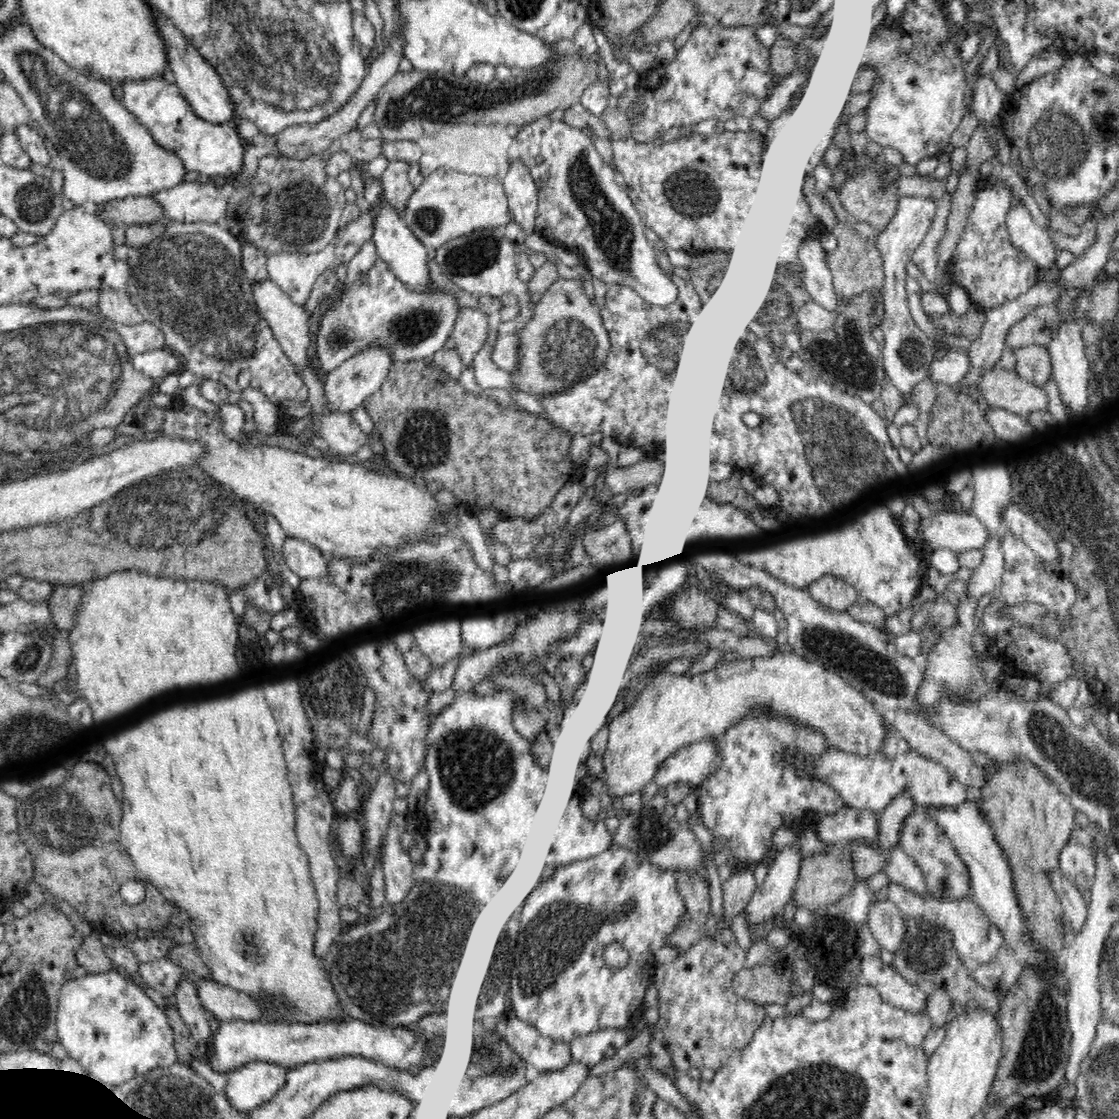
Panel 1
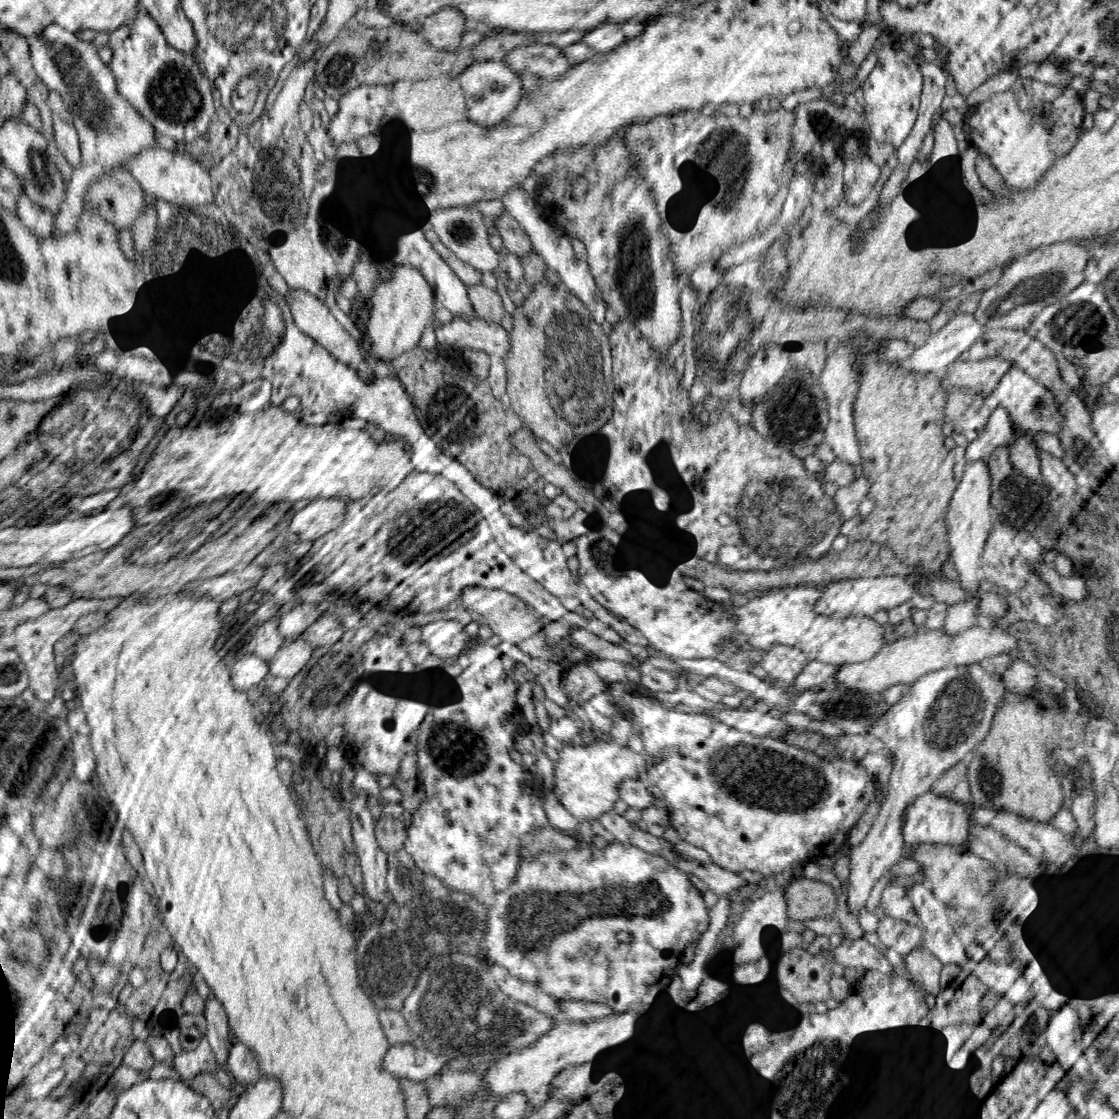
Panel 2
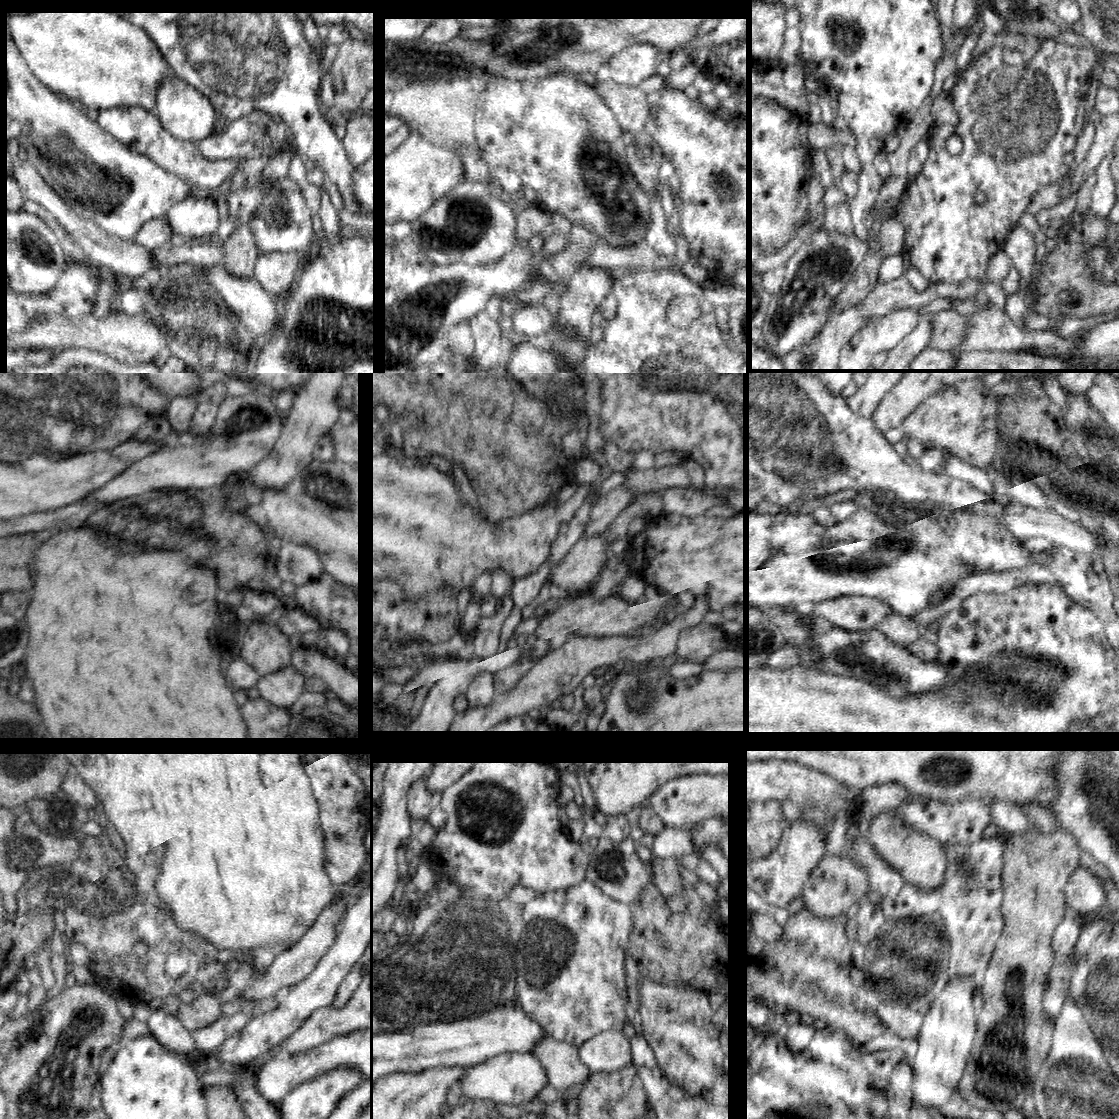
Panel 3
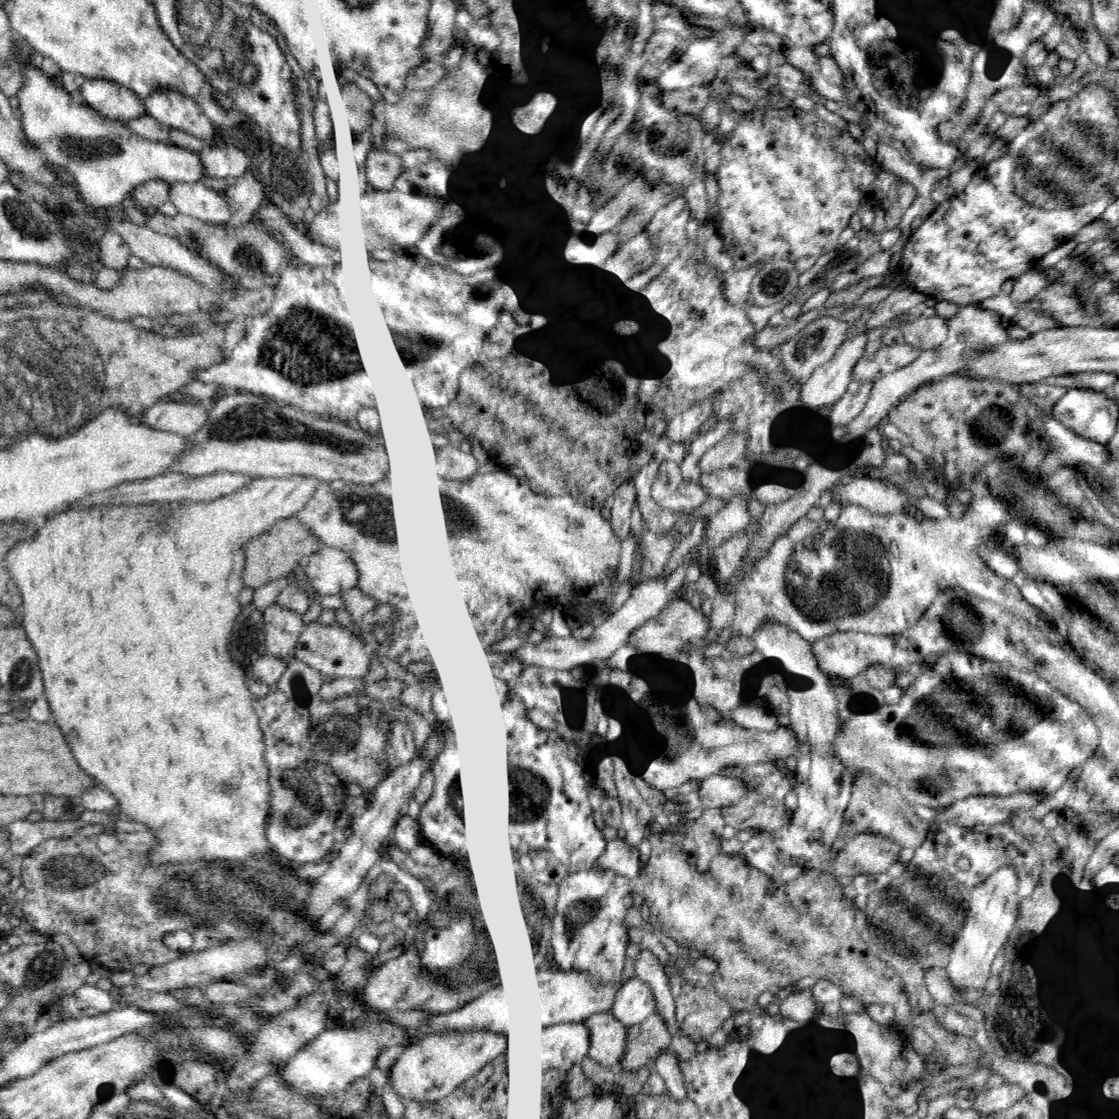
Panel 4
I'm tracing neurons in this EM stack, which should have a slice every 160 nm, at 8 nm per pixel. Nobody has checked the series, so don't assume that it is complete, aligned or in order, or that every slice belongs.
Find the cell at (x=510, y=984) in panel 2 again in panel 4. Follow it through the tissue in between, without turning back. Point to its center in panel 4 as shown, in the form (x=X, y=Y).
(x=608, y=1043)

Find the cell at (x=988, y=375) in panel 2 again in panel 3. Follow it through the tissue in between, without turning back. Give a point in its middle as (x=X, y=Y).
(x=949, y=328)

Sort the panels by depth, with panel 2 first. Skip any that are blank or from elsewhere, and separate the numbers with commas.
2, 1, 3, 4

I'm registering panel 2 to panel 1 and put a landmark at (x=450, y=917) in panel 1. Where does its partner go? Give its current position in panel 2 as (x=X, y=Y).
(x=450, y=886)

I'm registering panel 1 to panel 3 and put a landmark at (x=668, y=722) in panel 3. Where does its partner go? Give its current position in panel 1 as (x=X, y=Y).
(x=689, y=713)

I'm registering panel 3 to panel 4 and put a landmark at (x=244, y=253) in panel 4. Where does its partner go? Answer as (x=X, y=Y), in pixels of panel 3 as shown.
(x=258, y=258)

